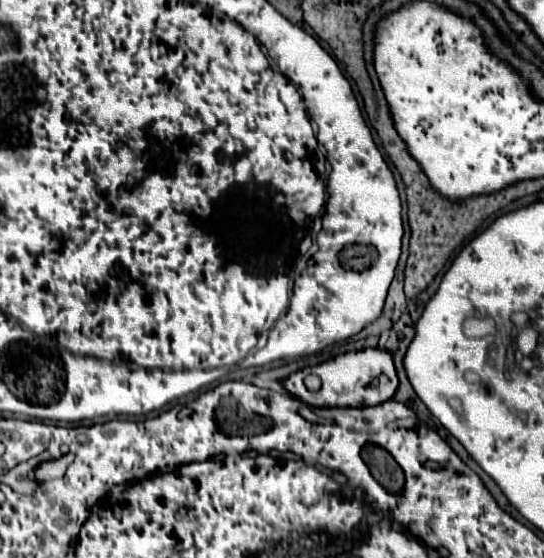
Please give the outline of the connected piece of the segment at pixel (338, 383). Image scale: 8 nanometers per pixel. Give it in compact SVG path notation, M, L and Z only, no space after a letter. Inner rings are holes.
M365 348L365 350L357 350L357 352L345 352L341 356L335 356L333 360L321 362L317 366L311 368L303 368L295 374L291 374L283 386L289 390L289 394L299 396L299 400L311 404L311 406L319 406L319 408L331 408L331 406L377 406L379 402L385 402L389 398L395 396L399 378L397 378L397 370L393 364L393 356L387 350L381 348ZM309 374L317 374L323 382L319 392L311 392L305 388L303 380Z

